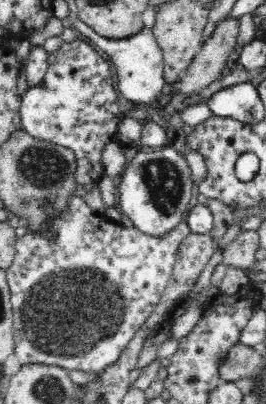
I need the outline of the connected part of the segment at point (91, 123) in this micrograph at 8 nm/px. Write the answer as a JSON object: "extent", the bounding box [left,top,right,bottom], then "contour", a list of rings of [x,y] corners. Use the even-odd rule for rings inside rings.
{"extent":[19,39,125,187],"contour":[[[82,39],[64,41],[58,50],[51,52],[48,58],[49,68],[39,83],[29,85],[21,94],[19,119],[21,130],[38,140],[52,142],[64,148],[70,148],[76,159],[73,181],[86,187],[93,185],[104,174],[100,153],[102,147],[114,141],[119,122],[125,113],[118,107],[118,91],[112,86],[112,65],[104,60],[88,43]]]}

